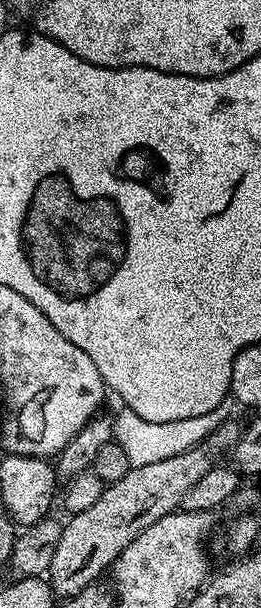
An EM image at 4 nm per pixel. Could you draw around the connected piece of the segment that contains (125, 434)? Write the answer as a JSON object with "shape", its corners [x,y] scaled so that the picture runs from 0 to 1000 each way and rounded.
{"shape":[[[862,668],[812,673],[766,686],[705,686],[705,692],[552,692],[552,686],[521,686],[506,673],[467,669],[433,678],[437,720],[433,727],[475,738],[502,768],[586,765],[594,758],[644,758],[644,752],[674,752],[720,738],[736,738],[774,724],[805,717],[843,697],[866,694],[874,678]]]}

